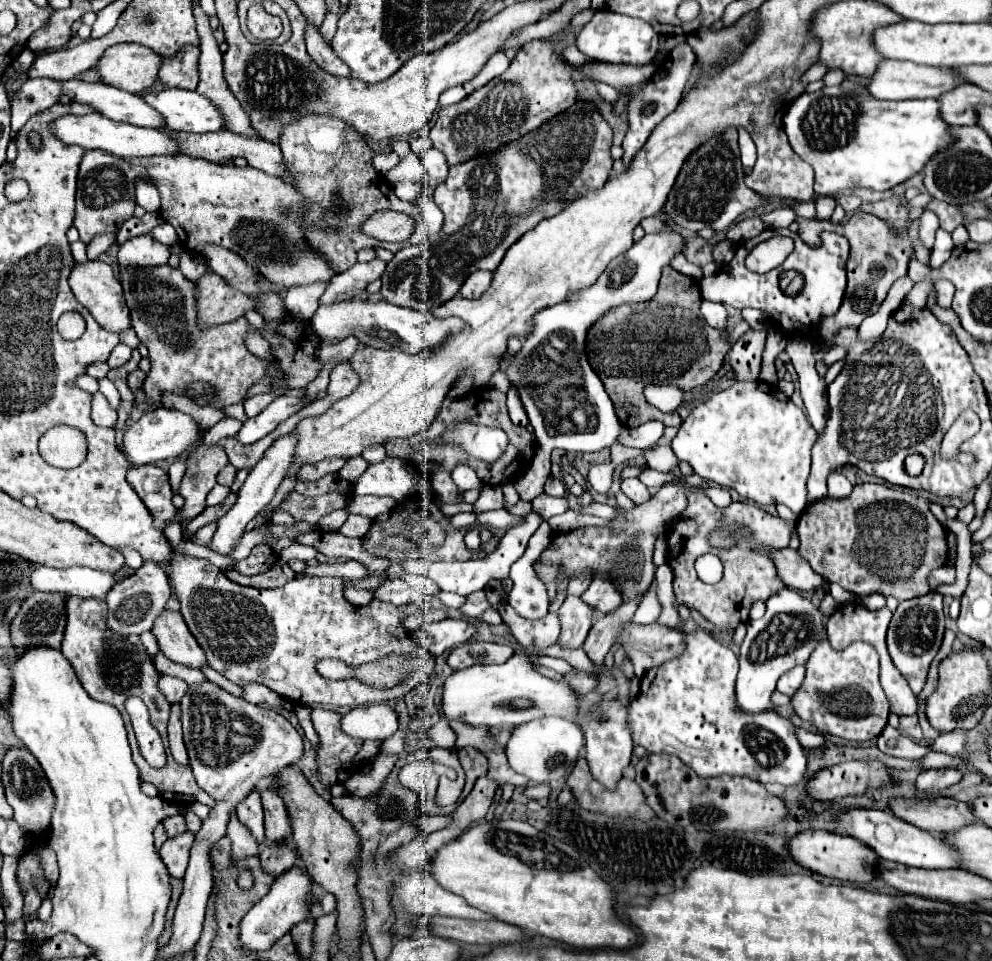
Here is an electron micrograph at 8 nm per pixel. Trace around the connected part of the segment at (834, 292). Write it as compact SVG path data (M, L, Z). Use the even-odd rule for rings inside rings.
M767 228L757 238L741 242L737 246L735 258L729 262L729 266L725 266L723 270L715 272L711 278L703 278L699 288L701 288L701 294L703 294L705 300L723 302L723 304L729 304L729 306L733 306L737 310L743 310L743 308L759 308L759 310L763 310L773 320L773 326L785 330L787 336L794 336L794 334L806 336L811 334L815 338L815 332L817 332L821 320L825 316L831 316L831 312L835 312L841 306L845 284L847 284L847 276L845 276L847 256L849 256L849 242L847 242L845 236L823 232L823 244L819 248L811 248L799 238L797 232L791 232L789 228L781 228L781 230ZM769 232L771 234L791 236L795 240L795 250L787 256L783 266L771 270L769 274L759 276L759 274L753 274L753 272L745 270L743 260L745 260L745 256L749 254L749 250L753 246L757 246L759 242L769 238ZM783 270L797 270L797 272L803 274L805 286L803 286L803 290L799 294L787 296L787 294L781 292L777 280L779 280L779 274Z

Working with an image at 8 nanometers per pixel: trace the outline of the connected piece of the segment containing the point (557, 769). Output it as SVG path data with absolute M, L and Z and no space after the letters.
M551 716L551 718L531 720L515 726L505 746L505 754L507 754L509 766L515 772L527 776L535 784L545 784L545 782L557 782L565 778L567 768L571 768L577 762L583 746L585 746L585 738L577 724Z

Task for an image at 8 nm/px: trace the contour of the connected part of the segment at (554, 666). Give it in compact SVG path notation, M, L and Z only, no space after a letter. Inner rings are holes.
M543 656L543 658L539 658L537 662L535 662L537 666L545 666L545 668L551 668L551 670L555 670L555 672L561 672L561 674L567 674L567 672L571 672L573 668L565 662L565 660L559 660L559 658L549 658L549 656Z

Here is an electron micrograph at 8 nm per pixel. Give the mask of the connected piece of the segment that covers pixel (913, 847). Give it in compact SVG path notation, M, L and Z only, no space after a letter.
M849 808L847 812L837 814L835 818L837 832L851 836L871 850L877 852L879 858L901 862L905 866L919 866L919 868L961 868L957 864L957 856L953 856L951 848L945 848L945 842L935 838L931 832L919 830L917 826L911 826L903 822L901 818L893 816L891 812L875 810L875 808Z

